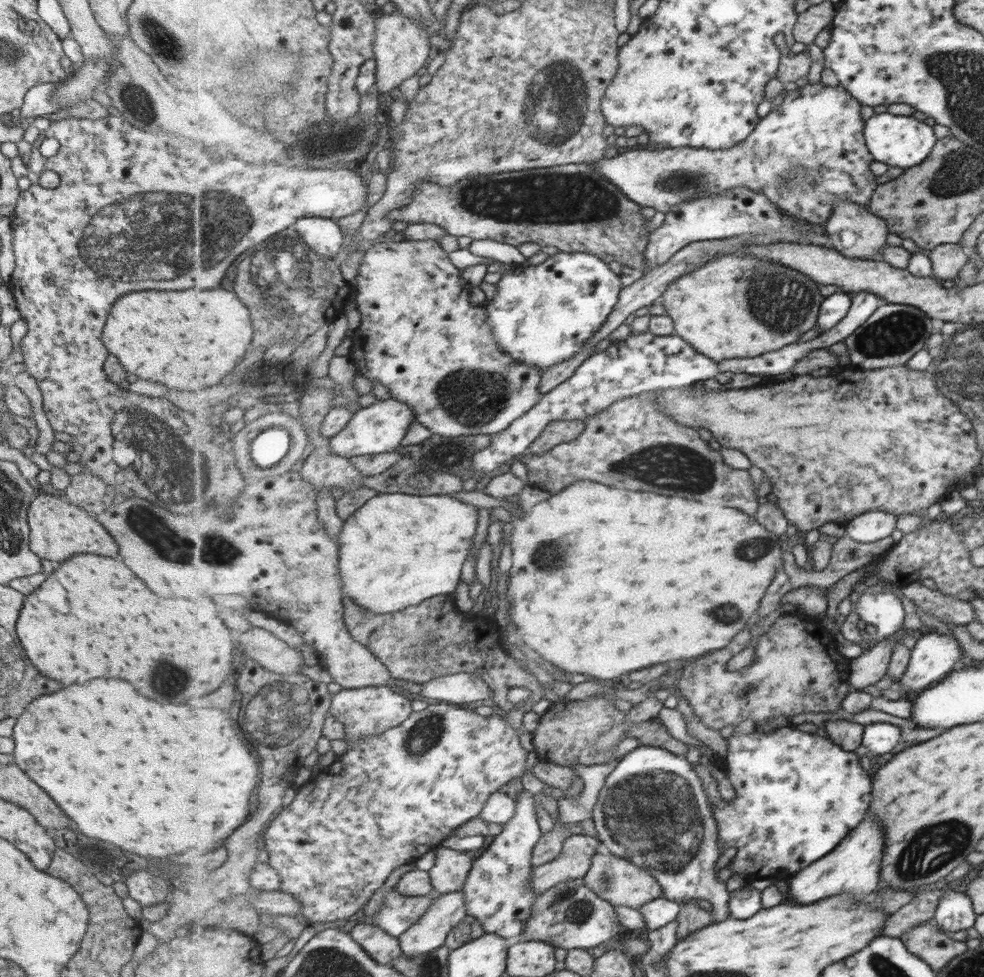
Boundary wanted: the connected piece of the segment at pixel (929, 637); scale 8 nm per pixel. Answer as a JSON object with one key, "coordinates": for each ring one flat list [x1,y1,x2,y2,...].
{"coordinates":[[924,630,911,648,907,672,898,680,899,692,919,692,945,677,963,655,959,643,945,635]]}

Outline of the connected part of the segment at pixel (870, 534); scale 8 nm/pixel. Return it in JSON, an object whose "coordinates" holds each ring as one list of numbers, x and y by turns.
{"coordinates":[[873,511,857,515,850,523,845,524,846,536,857,542,875,542,887,538,895,528,895,515,888,512]]}

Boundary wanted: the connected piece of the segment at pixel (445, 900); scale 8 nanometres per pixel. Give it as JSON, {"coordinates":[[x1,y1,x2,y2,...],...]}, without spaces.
{"coordinates":[[463,891,442,893,429,910,407,932,398,937,408,957,424,955,441,948,451,930,467,916]]}

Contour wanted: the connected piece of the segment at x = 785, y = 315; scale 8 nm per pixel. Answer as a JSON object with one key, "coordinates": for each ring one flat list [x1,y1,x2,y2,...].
{"coordinates":[[729,254,720,256,719,258,708,262,705,266,701,266,701,268,682,276,671,286,667,287,662,298,664,300,663,304,667,307,668,315,674,320,674,327,676,328,675,334,679,335,689,344,692,344,692,346,701,354,704,354,717,362,721,362,722,360,729,360,730,358,753,358,753,356,761,356,761,354,765,354,765,352,781,350,784,346,797,342,805,332,809,332,813,326,818,324,821,305,825,300,823,294,819,291,819,288,821,288,819,282,794,268,777,266,775,262,765,262,765,260,759,260,759,258,731,256,731,254]]}

